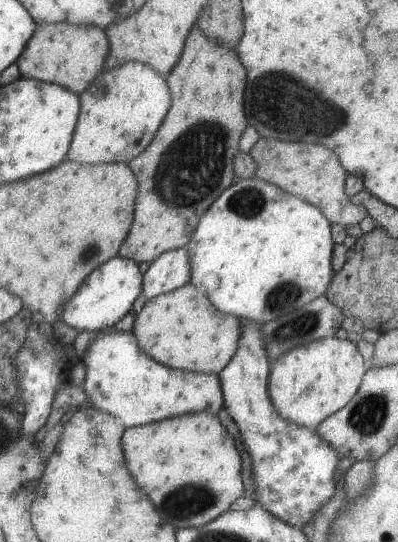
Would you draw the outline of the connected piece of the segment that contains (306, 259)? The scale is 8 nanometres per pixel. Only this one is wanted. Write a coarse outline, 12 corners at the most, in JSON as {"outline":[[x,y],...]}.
{"outline":[[255,177],[189,242],[189,285],[261,325],[329,286],[330,224]]}

